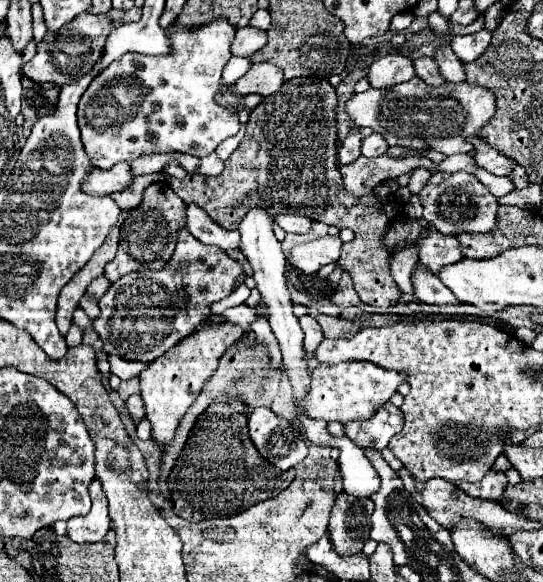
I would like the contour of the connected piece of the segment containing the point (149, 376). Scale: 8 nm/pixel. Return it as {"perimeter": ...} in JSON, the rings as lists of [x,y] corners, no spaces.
{"perimeter":[[[211,322],[201,324],[193,334],[189,334],[185,340],[177,342],[173,348],[169,348],[161,358],[153,360],[141,374],[141,398],[147,410],[147,418],[153,426],[153,438],[157,444],[165,446],[171,442],[181,416],[187,412],[187,408],[195,402],[195,396],[201,392],[205,380],[213,374],[217,368],[217,362],[221,354],[239,338],[243,336],[243,330],[237,324],[231,322]]]}

